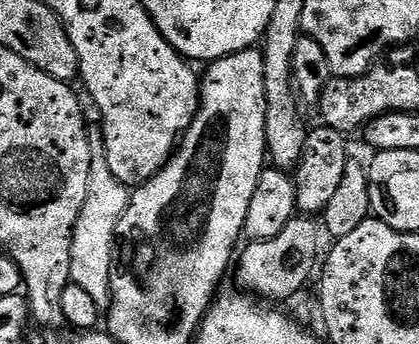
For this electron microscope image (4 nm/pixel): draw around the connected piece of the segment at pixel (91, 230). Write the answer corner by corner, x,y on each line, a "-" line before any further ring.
100,129
90,130
91,145
91,177
87,185
87,201
83,201
83,209
79,213
79,221
73,230
71,241
71,282
79,285
95,300
98,309
109,306
111,293
111,277
115,270
115,240
117,226
123,213
129,208
130,188
111,173
111,165
107,165
107,149
105,133

